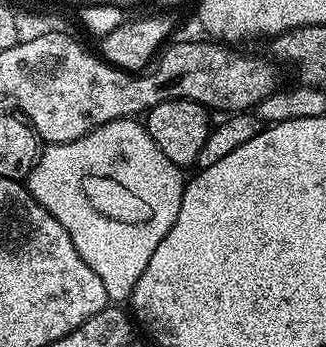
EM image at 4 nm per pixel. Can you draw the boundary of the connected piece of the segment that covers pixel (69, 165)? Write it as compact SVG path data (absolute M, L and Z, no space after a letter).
M118 118L112 122L106 122L105 125L89 131L85 136L72 142L44 145L35 167L31 169L29 175L29 193L58 220L61 228L65 228L65 232L69 232L69 240L73 240L73 248L77 248L81 260L85 260L85 264L89 264L89 268L93 268L93 272L97 272L101 284L105 284L108 299L112 303L123 304L130 299L137 280L141 278L141 272L145 272L145 264L149 264L153 252L157 252L157 244L161 244L161 240L165 240L169 228L173 228L173 224L177 220L177 212L181 212L181 196L185 185L183 174L184 171L181 167L173 164L173 160L169 160L169 156L165 156L165 152L161 152L161 148L157 148L157 144L149 136L146 125L142 121L135 118Z

